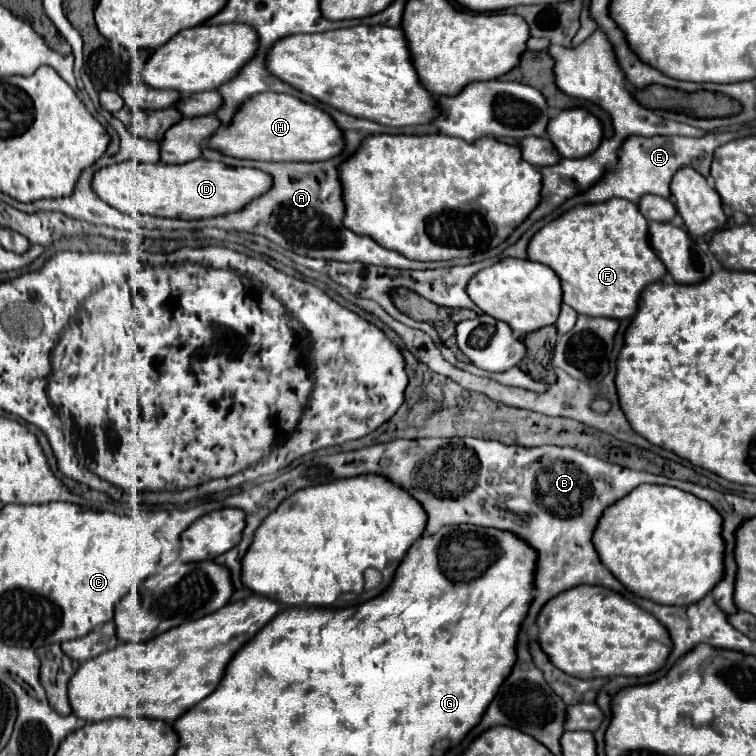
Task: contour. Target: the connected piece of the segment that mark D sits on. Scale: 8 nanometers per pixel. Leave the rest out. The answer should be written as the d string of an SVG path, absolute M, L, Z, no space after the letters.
M194 159L180 165L164 163L140 163L140 161L122 161L116 165L102 167L92 177L92 191L112 205L114 209L136 215L154 215L154 217L178 217L178 219L202 219L212 215L226 215L228 211L240 211L248 199L268 191L272 177L258 169L246 167L228 167L218 161Z

